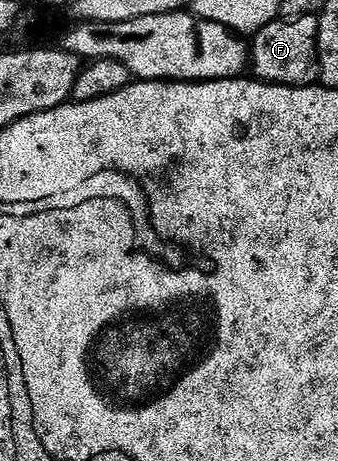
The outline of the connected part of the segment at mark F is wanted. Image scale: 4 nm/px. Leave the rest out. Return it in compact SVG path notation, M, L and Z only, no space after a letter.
M319 16L294 17L277 19L262 27L250 41L250 73L258 81L266 81L269 85L289 85L301 89L303 85L313 84L318 77L318 54L316 40L318 39Z

